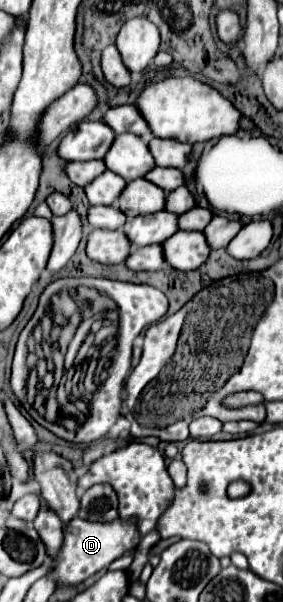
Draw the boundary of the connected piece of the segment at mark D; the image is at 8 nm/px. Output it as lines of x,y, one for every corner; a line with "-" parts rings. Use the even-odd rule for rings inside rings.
73,518
73,522
69,522
69,526
65,528
63,548
53,560
53,568
55,568
53,578
59,582
59,586
79,584
89,576
93,576
95,572
107,568
119,556
135,550
139,540
141,540
141,534
137,528
137,520
115,518
111,522
89,522
89,520

